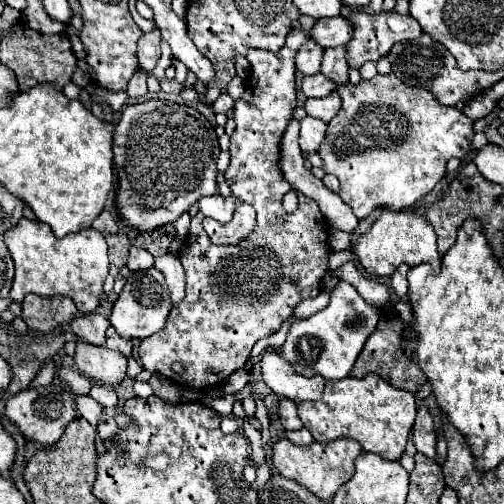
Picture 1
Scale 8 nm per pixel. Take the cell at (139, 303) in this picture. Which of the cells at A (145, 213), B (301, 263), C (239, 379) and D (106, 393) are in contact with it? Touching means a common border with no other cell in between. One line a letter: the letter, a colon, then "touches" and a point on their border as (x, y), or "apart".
A: apart
B: touches (163, 328)
C: apart
D: apart

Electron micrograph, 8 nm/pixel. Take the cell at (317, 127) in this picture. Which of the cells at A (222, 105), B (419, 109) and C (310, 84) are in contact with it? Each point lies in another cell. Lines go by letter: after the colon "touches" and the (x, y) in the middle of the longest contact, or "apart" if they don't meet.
A: apart
B: touches (324, 138)
C: apart

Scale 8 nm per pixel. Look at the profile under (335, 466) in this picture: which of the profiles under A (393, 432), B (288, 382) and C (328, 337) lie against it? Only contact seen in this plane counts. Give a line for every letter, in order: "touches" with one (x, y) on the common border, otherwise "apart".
A: touches (343, 437)
B: apart
C: apart

